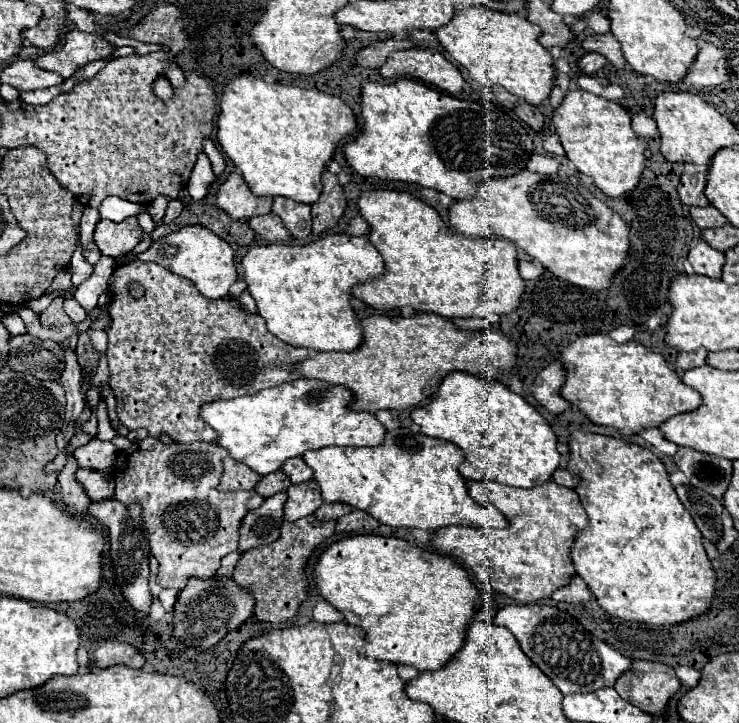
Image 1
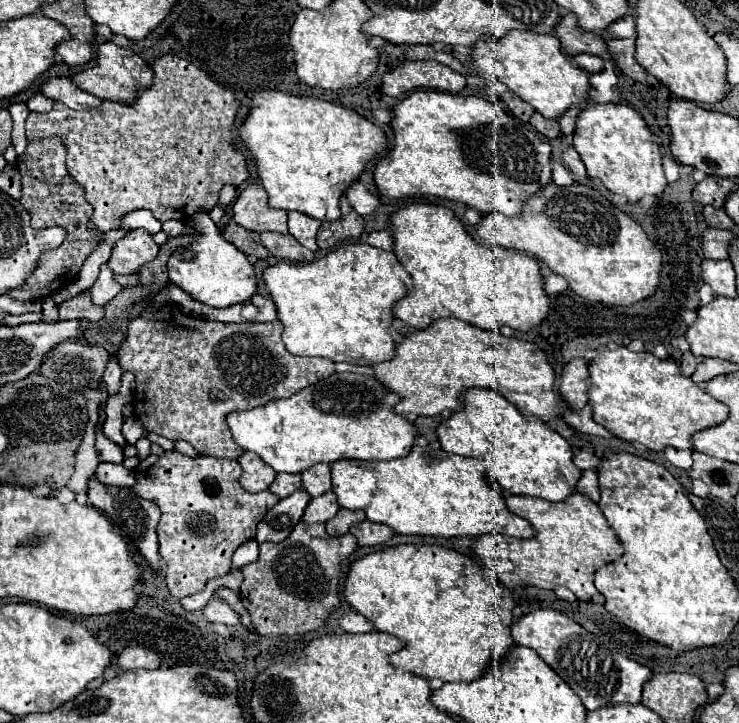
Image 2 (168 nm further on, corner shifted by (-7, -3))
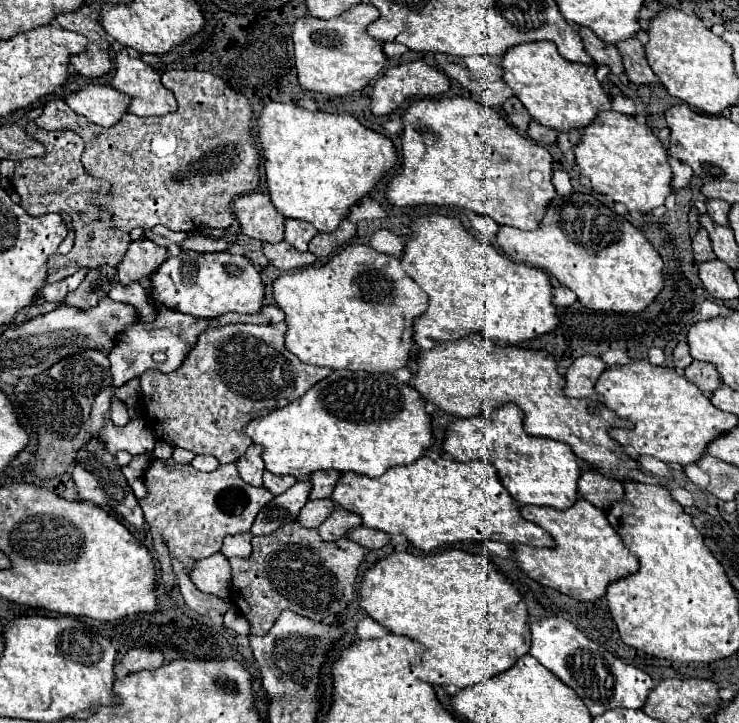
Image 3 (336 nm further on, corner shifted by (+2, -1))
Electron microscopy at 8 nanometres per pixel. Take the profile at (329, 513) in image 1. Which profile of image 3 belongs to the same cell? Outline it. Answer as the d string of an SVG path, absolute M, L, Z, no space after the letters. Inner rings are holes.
M338 507L332 513L332 517L318 527L318 531L320 531L320 537L324 541L338 541L338 539L342 539L346 535L348 529L358 527L358 525L360 525L360 517L356 513L350 513L346 509Z

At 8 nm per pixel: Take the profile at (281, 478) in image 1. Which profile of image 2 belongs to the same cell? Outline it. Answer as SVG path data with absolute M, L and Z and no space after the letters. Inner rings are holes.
M277 473L275 481L269 487L269 491L279 497L287 497L297 489L301 489L301 475L291 475L291 473Z

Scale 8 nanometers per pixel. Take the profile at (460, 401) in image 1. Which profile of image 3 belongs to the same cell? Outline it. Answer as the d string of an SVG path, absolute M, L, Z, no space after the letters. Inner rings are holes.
M506 403L496 411L486 411L480 417L456 418L448 427L442 443L443 451L434 451L439 458L460 461L490 461L500 475L502 485L520 505L540 505L564 511L578 501L578 479L582 469L566 443L530 437L522 429L524 413L518 405Z

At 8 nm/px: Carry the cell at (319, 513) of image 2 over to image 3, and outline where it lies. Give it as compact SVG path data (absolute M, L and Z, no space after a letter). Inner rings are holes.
M332 499L308 501L308 503L302 507L298 521L300 521L304 527L320 527L320 525L326 521L326 517L330 517L332 511L334 511Z

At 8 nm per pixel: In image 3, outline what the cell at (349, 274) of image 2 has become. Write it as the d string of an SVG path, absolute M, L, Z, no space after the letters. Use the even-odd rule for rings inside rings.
M348 245L322 267L310 265L278 277L274 281L274 299L286 313L286 347L296 357L318 367L372 373L394 373L408 365L414 357L414 319L428 309L426 293L406 275L400 259L378 253L370 245Z

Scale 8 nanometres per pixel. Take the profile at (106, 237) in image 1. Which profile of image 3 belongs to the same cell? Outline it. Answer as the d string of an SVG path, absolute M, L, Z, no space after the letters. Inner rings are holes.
M150 239L132 241L122 263L118 265L118 281L128 285L132 281L140 281L142 277L150 277L158 271L158 267L168 259L164 247L154 245Z

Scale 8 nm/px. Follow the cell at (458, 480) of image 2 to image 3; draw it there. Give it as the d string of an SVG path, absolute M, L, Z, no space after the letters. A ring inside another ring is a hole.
M422 457L414 465L388 469L382 477L370 479L358 473L344 473L334 487L332 501L342 509L360 515L364 527L390 535L404 535L416 549L426 553L456 541L500 541L530 547L554 547L554 539L542 527L520 515L518 503L498 481L488 461L458 463L448 459Z

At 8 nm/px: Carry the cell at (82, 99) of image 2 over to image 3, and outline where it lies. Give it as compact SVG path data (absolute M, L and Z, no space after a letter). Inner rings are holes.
M86 85L82 91L72 93L66 105L100 127L110 127L128 113L126 105L130 105L130 97L106 85Z

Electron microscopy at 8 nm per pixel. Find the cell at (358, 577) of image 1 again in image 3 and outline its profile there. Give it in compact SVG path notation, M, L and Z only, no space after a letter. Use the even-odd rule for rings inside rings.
M446 549L430 555L392 553L380 559L360 585L362 609L390 633L420 641L430 649L430 659L414 665L414 677L430 685L456 685L458 689L480 685L514 667L514 663L530 649L528 605L512 581L502 575L484 555L472 555L460 549Z

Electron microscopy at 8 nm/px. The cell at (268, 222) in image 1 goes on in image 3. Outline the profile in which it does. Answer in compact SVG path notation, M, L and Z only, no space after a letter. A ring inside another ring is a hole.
M280 241L280 243L264 243L264 255L270 259L270 263L282 271L292 271L292 269L302 269L308 265L314 265L318 257L314 257L310 251L300 253L296 251L290 243Z

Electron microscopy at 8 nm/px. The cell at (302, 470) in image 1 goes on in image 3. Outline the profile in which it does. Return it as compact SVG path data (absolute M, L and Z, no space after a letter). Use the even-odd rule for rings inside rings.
M318 471L310 475L312 481L312 493L310 499L330 499L336 483L340 479L340 473L334 471Z

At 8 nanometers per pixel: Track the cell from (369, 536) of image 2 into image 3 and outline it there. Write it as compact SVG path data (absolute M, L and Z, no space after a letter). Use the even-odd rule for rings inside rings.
M364 525L360 527L354 527L346 533L348 539L356 541L358 545L366 547L366 549L380 549L384 547L388 541L390 541L390 535L386 535L384 531L378 531L378 529L368 529Z

